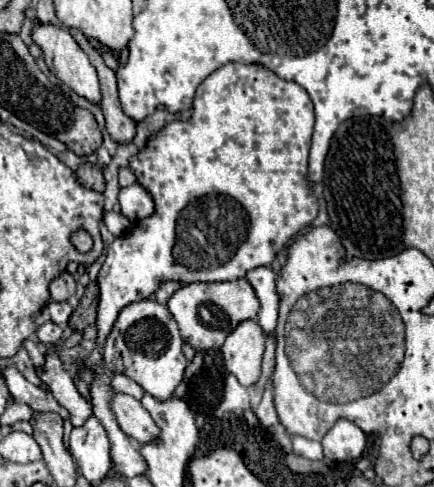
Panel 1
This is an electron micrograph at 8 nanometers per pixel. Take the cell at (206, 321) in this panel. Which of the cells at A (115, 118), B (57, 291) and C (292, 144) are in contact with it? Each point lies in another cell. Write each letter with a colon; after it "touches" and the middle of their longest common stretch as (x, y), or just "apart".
A: apart
B: apart
C: touches (213, 281)

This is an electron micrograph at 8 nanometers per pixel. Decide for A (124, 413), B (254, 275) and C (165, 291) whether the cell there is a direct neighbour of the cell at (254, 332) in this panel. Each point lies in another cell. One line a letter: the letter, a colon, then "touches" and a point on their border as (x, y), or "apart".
A: apart
B: touches (261, 328)
C: apart

